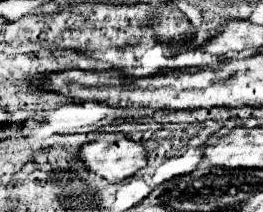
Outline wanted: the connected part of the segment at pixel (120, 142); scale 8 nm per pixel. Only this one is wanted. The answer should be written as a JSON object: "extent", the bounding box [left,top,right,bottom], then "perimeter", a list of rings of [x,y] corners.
{"extent":[79,134,147,184],"perimeter":[[[97,134],[93,142],[85,144],[79,150],[79,160],[83,162],[87,170],[95,172],[97,176],[103,176],[111,184],[117,184],[147,166],[147,158],[145,158],[145,150],[141,142],[133,142],[123,134]]]}

